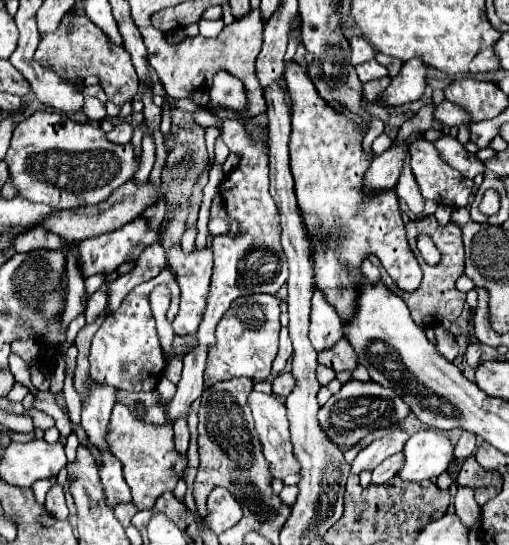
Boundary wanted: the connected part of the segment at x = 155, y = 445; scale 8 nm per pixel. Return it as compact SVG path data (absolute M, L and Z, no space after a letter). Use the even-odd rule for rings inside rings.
M113 406L109 422L109 448L123 464L125 482L129 482L137 510L151 510L155 500L163 492L173 490L187 470L187 456L177 452L173 446L171 424L167 422L167 430L157 430L153 424L149 426L147 422L137 420L127 406Z

